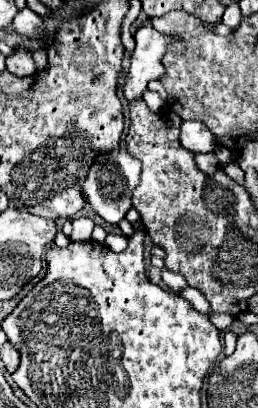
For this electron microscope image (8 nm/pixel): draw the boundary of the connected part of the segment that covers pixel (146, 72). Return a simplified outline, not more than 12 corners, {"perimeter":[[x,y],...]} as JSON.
{"perimeter":[[138,28],[124,96],[136,100],[164,74],[172,38]]}

